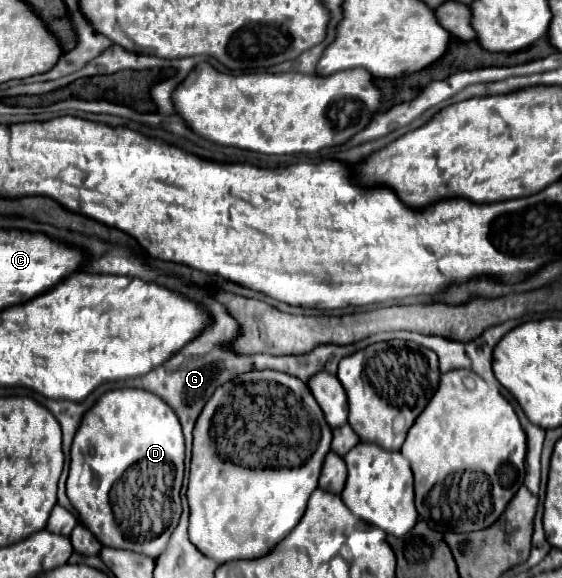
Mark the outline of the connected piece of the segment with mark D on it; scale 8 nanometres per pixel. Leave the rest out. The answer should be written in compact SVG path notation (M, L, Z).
M131 387L107 391L89 413L85 413L71 447L67 497L79 513L81 523L93 531L103 545L145 553L157 559L165 551L181 515L179 491L183 483L183 451L181 423L161 397Z

